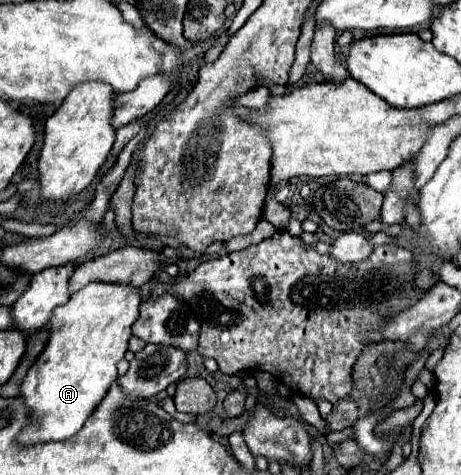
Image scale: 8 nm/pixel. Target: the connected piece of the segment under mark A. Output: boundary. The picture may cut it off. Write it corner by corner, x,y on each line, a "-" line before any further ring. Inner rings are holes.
91,282
79,292
75,292
67,304
53,310
49,318
49,340
41,356
29,368
23,384
21,384
21,400
29,412
29,424
23,432
19,432
19,444
37,444
47,440
67,440
81,426
83,418
89,418
97,404
105,398
109,386
117,380
117,362
127,352
127,340
131,338
131,326
139,318
141,296
137,288
123,284
103,284

